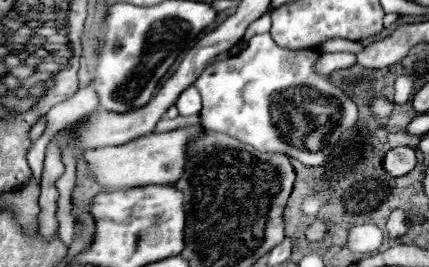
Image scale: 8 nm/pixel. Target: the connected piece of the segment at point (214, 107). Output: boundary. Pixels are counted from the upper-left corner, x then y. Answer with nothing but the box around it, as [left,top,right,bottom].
[194,47,356,165]

